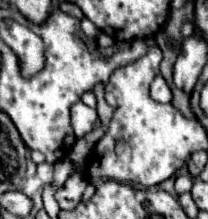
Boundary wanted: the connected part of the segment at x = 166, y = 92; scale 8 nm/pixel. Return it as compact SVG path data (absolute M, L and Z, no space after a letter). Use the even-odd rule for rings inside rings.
M158 74L158 76L152 80L152 84L150 84L150 96L152 96L152 100L162 102L162 104L166 104L166 102L172 100L172 92L170 92L168 84L164 82L164 78L162 78L160 74Z

